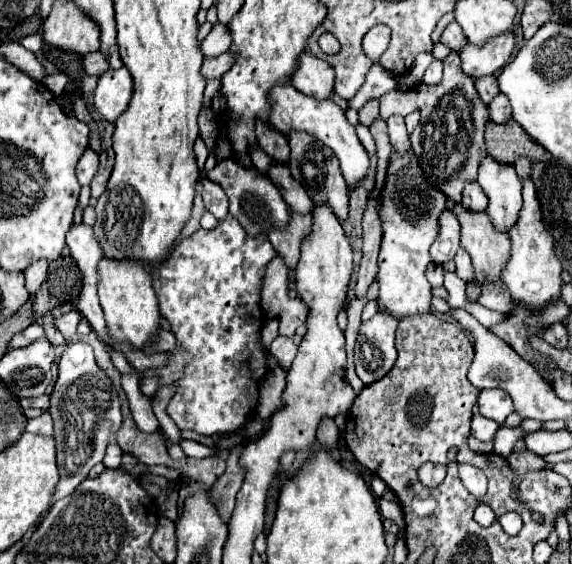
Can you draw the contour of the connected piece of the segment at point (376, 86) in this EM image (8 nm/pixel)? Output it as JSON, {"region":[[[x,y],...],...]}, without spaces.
{"region":[[[374,63],[370,67],[370,71],[366,73],[366,81],[364,85],[358,89],[358,93],[350,99],[350,107],[360,109],[368,99],[380,99],[382,95],[386,95],[388,91],[396,89],[396,81],[392,77],[392,73],[388,73],[386,69],[382,69],[378,63]]]}

